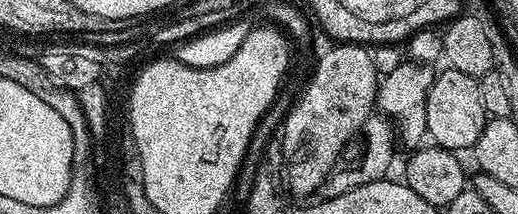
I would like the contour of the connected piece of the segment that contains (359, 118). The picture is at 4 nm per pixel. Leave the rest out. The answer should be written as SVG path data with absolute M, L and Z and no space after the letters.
M335 44L332 51L317 58L318 66L306 85L306 90L298 97L295 105L289 106L280 126L280 144L285 165L285 188L298 197L313 198L321 190L326 177L338 161L342 149L360 131L360 127L375 112L378 100L380 74L370 58L370 49L361 44Z

